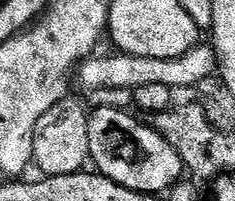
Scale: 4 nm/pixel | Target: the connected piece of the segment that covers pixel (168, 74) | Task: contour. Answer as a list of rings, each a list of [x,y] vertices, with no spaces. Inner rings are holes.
[[[199,42],[192,50],[188,50],[188,54],[184,54],[180,58],[172,58],[171,60],[140,58],[139,56],[128,56],[125,54],[113,55],[95,55],[93,58],[83,60],[76,69],[76,84],[79,84],[86,92],[110,92],[113,88],[133,90],[140,86],[148,86],[152,82],[175,90],[181,90],[181,88],[194,90],[197,89],[200,81],[215,75],[216,72],[214,49],[206,42]]]

